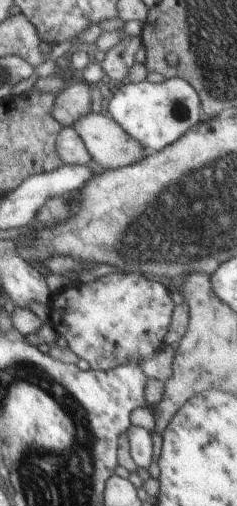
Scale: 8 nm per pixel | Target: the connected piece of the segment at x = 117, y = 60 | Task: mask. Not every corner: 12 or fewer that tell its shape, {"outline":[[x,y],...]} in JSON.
{"outline":[[140,39],[120,40],[105,51],[101,71],[112,85],[126,79]]}

